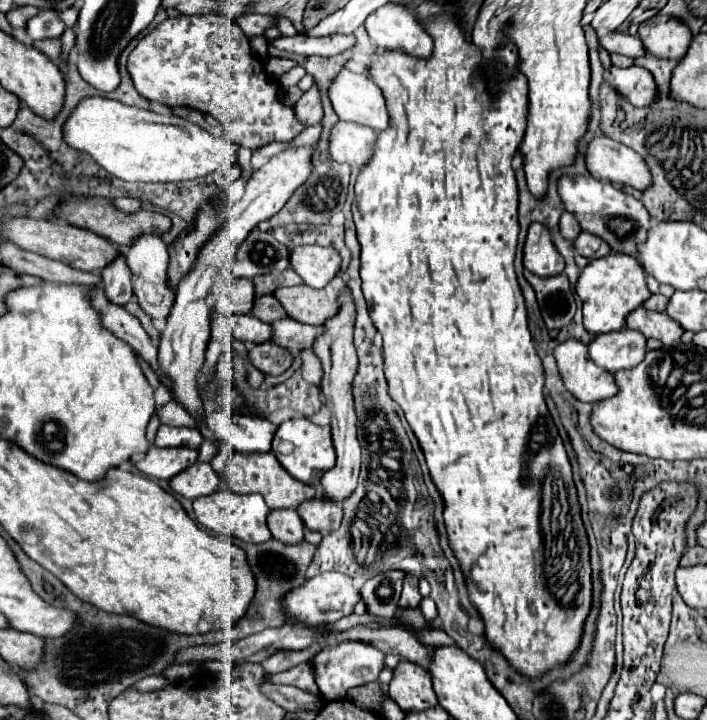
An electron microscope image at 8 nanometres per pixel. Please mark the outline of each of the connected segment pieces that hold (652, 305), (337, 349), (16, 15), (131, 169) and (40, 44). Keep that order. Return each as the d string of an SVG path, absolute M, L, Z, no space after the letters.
M656 293L656 295L652 295L650 299L644 301L644 309L648 309L648 311L660 311L662 313L666 309L666 303L668 303L668 299L664 295Z
M346 287L346 291L342 291L342 299L340 299L340 313L336 317L332 317L330 321L324 323L324 335L320 335L314 343L314 353L318 355L320 363L322 363L322 395L324 395L324 405L330 409L332 413L332 437L334 437L334 449L336 449L336 465L334 469L326 471L326 475L322 477L322 487L324 493L322 495L330 495L332 499L338 499L338 503L342 503L350 491L356 487L358 483L358 473L360 473L360 443L358 443L358 433L356 433L356 413L354 413L354 399L352 399L352 379L358 367L358 357L356 357L356 349L352 343L352 335L354 335L354 303L350 297L350 289Z
M22 7L22 11L10 11L10 15L6 15L6 17L8 17L8 21L10 21L12 27L16 27L16 29L26 29L26 23L28 23L34 15L38 15L38 13L40 13L40 11L34 9L34 7Z
M106 97L80 101L66 121L64 139L70 147L88 153L110 175L124 181L188 181L214 171L228 175L230 167L238 165L238 147L224 137L214 137L180 117L158 115Z
M42 39L42 41L34 41L32 45L40 53L44 53L48 59L52 61L60 59L60 39Z

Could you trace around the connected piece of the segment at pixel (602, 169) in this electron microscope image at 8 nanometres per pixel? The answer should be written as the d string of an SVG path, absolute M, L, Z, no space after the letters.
M598 137L588 145L586 165L594 177L630 185L642 193L652 183L652 173L642 155L608 137Z

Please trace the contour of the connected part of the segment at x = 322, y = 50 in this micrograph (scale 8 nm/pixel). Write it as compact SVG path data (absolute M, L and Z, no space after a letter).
M296 35L296 37L280 37L274 39L272 45L282 51L292 51L296 55L338 55L356 45L354 35L326 35L326 37L308 37L308 35Z

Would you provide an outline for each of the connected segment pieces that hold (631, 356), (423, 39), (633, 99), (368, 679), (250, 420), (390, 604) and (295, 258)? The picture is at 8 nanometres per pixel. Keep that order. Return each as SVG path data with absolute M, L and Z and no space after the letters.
M626 327L614 333L602 333L588 345L588 353L596 365L612 373L632 369L646 355L646 337Z
M388 3L366 19L370 39L384 51L402 51L416 59L428 59L434 49L432 37L418 23L412 9Z
M632 65L626 69L612 67L610 73L612 73L614 89L626 101L630 101L634 107L648 107L648 105L658 101L660 93L658 93L656 81L654 81L650 71L646 71L638 65Z
M340 643L340 647L326 647L318 651L310 659L310 665L322 697L326 701L334 701L334 699L344 699L346 691L352 687L360 687L376 681L378 671L382 671L384 667L384 655L380 651L374 651L374 647L366 643Z
M242 413L232 415L232 421L238 427L232 441L230 441L236 451L242 451L242 453L270 451L274 433L278 429L274 423L270 423L266 417L242 415Z
M386 571L368 579L362 587L362 599L368 611L378 617L392 617L398 609L398 599L402 591L406 571Z
M300 245L290 255L290 267L314 289L324 289L338 275L340 263L340 253L322 245Z

